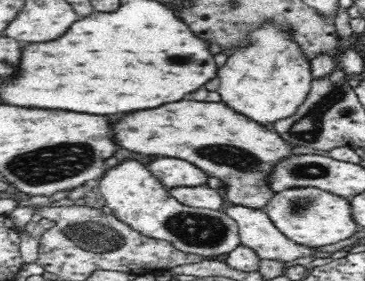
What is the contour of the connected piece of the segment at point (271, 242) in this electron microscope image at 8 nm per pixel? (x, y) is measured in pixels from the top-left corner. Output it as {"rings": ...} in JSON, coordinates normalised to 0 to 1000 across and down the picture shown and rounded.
{"rings":[[[636,730],[619,765],[652,797],[655,872],[693,890],[710,929],[732,922],[784,936],[852,915],[863,900],[858,886],[811,868],[770,833],[726,747],[701,751],[677,733]]]}

